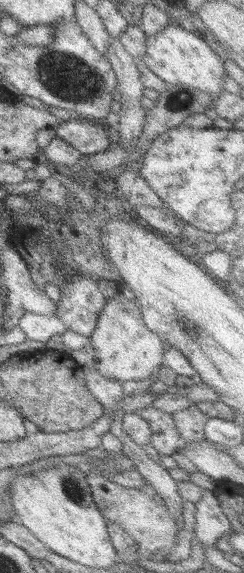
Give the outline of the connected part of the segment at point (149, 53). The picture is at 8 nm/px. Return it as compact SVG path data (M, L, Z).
M167 25L158 33L146 35L145 50L140 63L167 85L193 88L205 92L212 99L223 91L222 80L227 76L224 72L223 60L208 46L207 42L180 26Z

